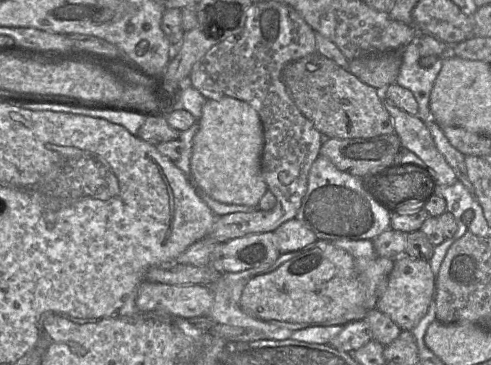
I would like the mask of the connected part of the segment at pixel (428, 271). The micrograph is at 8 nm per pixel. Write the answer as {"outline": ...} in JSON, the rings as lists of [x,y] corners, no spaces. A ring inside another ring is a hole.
{"outline":[[[402,255],[395,259],[388,275],[388,285],[380,293],[377,308],[395,322],[401,330],[412,331],[425,316],[432,300],[435,278],[430,262]]]}

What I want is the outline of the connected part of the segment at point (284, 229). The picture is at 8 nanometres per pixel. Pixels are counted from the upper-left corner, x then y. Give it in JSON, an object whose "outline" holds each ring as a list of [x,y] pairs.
{"outline":[[[297,218],[288,220],[274,231],[277,247],[281,253],[297,252],[317,240],[315,233]]]}

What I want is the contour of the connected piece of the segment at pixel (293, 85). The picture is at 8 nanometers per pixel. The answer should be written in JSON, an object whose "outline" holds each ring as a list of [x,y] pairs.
{"outline":[[[318,51],[287,63],[281,71],[281,80],[297,108],[321,134],[329,138],[370,138],[394,132],[393,122],[384,106],[381,91],[365,84],[349,70]]]}

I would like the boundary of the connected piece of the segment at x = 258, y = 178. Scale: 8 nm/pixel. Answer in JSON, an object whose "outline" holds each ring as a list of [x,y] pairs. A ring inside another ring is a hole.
{"outline":[[[226,95],[219,100],[207,99],[193,139],[191,173],[197,184],[214,200],[257,207],[268,190],[261,171],[263,147],[263,125],[250,104]]]}

